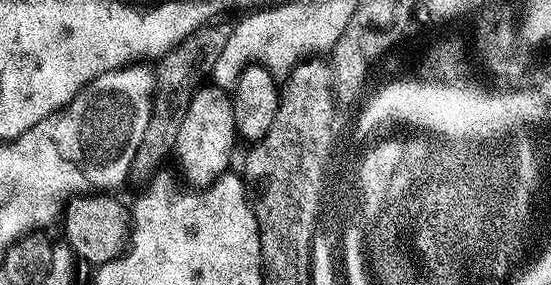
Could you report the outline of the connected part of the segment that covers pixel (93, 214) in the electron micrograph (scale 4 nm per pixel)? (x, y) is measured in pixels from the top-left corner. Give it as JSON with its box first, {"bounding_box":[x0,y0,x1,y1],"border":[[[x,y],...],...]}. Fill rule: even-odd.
{"bounding_box":[62,193,132,265],"border":[[[88,193],[83,197],[77,197],[64,208],[62,224],[64,223],[64,235],[69,247],[77,260],[84,259],[91,265],[109,263],[124,254],[130,246],[132,234],[132,216],[129,208],[112,193]]]}

